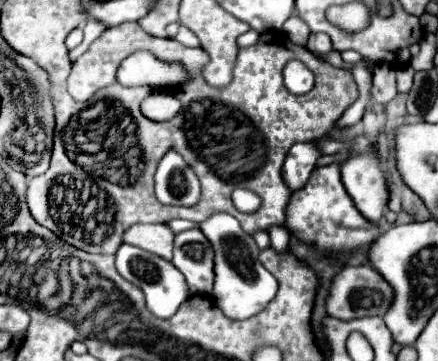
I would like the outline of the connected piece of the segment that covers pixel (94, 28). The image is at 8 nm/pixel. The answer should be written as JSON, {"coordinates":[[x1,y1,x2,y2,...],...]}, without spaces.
{"coordinates":[[88,21,88,25,84,25,84,41,82,41,76,49,70,51,70,59,76,61,76,59,78,59,78,57,92,45,92,41,96,41,106,29,108,29,108,27,102,25,100,21]]}

